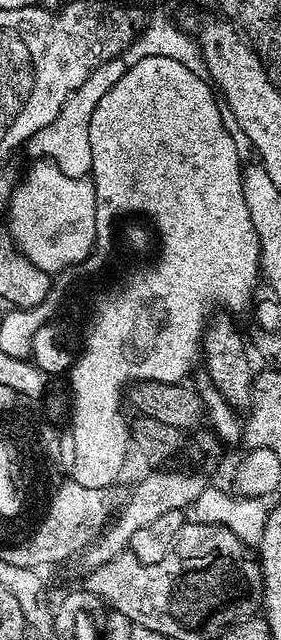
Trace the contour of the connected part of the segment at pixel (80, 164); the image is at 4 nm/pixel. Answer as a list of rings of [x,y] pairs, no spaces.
[[[95,70],[91,73],[87,82],[83,82],[83,86],[72,92],[67,102],[63,102],[63,110],[59,110],[55,122],[43,126],[43,130],[39,130],[23,145],[24,151],[29,151],[33,158],[50,160],[52,164],[59,166],[63,174],[71,178],[79,180],[88,177],[91,173],[91,142],[89,141],[91,114],[95,114],[95,106],[99,106],[99,98],[103,98],[103,94],[107,94],[107,90],[111,90],[111,86],[115,86],[117,81],[114,73],[105,71],[109,70]]]

